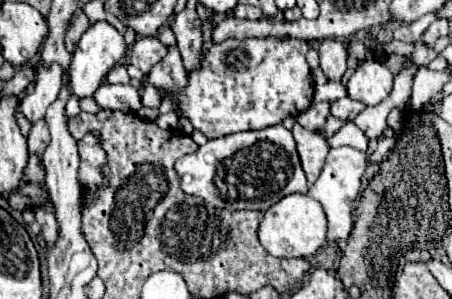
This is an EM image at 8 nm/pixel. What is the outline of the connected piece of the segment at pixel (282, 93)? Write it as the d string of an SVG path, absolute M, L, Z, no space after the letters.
M249 38L249 40L227 40L213 44L209 50L201 52L199 68L187 72L187 86L175 94L175 114L187 118L193 124L193 130L203 132L209 140L245 132L261 130L267 126L279 124L285 116L297 116L305 112L313 102L315 80L311 76L305 54L309 44L303 40L275 40L275 38Z

